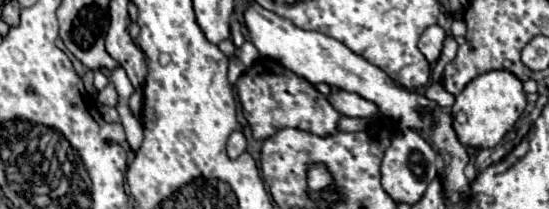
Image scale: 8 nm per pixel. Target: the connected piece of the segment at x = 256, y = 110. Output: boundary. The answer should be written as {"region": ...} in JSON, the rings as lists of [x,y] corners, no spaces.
{"region":[[[255,62],[249,70],[245,70],[239,76],[237,82],[237,94],[243,104],[243,114],[253,130],[255,138],[269,138],[279,128],[299,128],[311,134],[333,134],[337,132],[337,120],[339,112],[329,104],[329,100],[319,94],[313,84],[305,82],[303,78],[297,78],[291,70],[275,64],[271,68],[271,62]]]}

